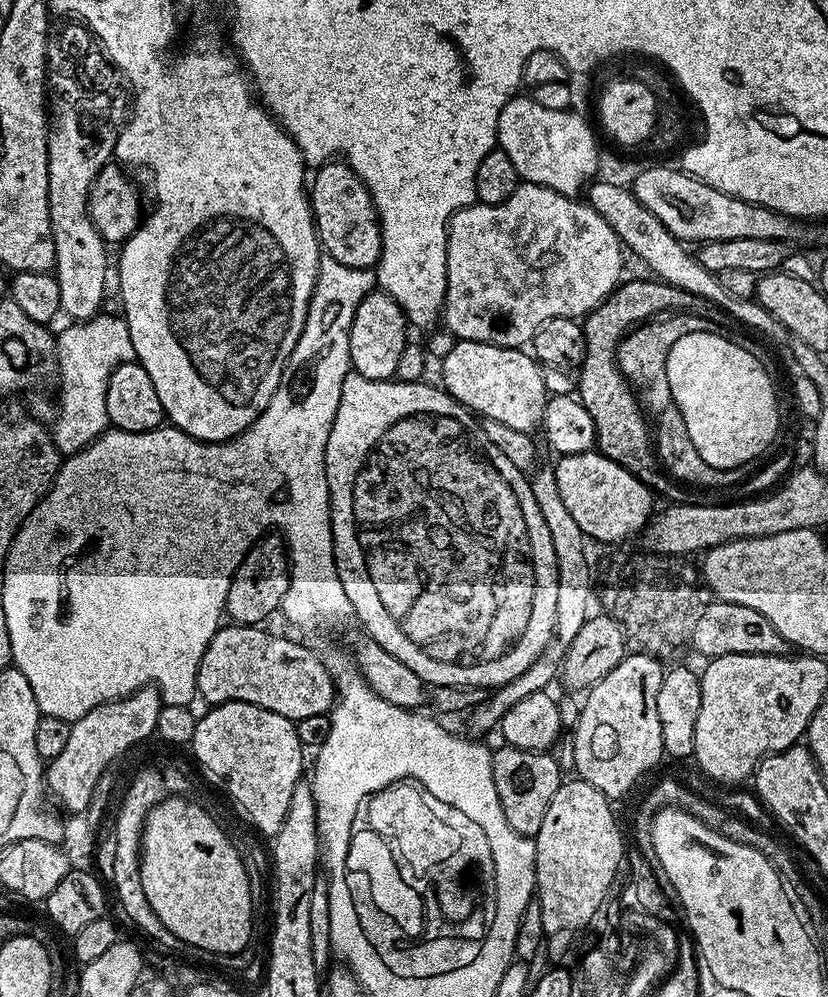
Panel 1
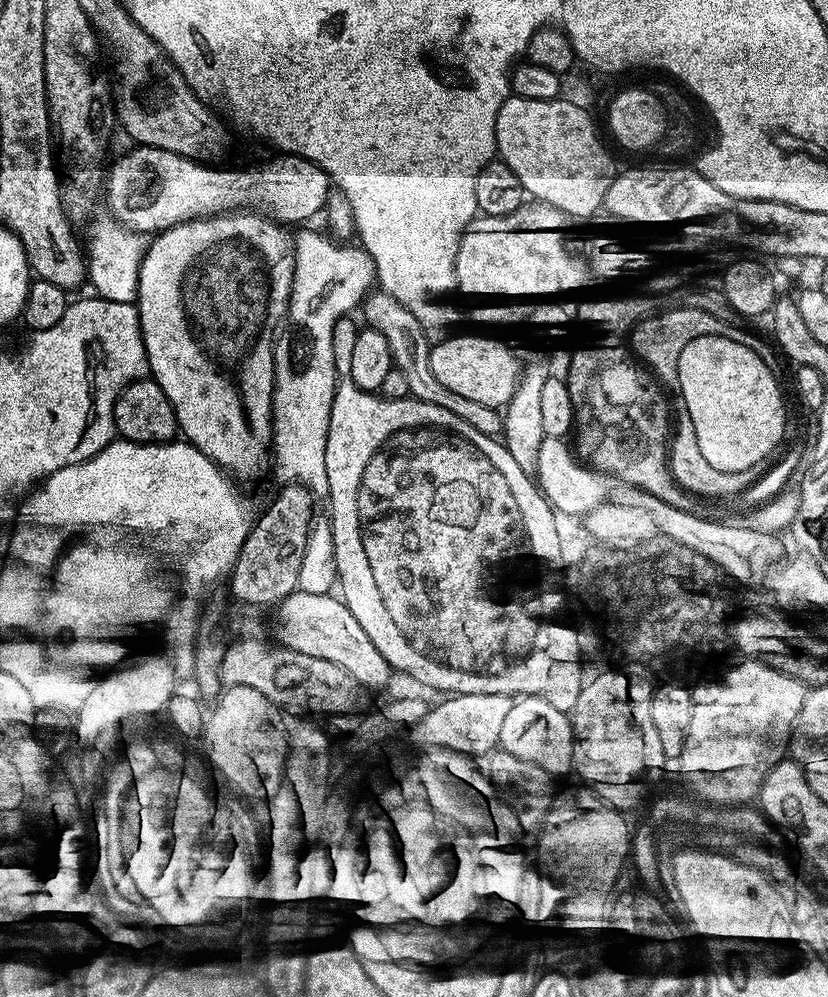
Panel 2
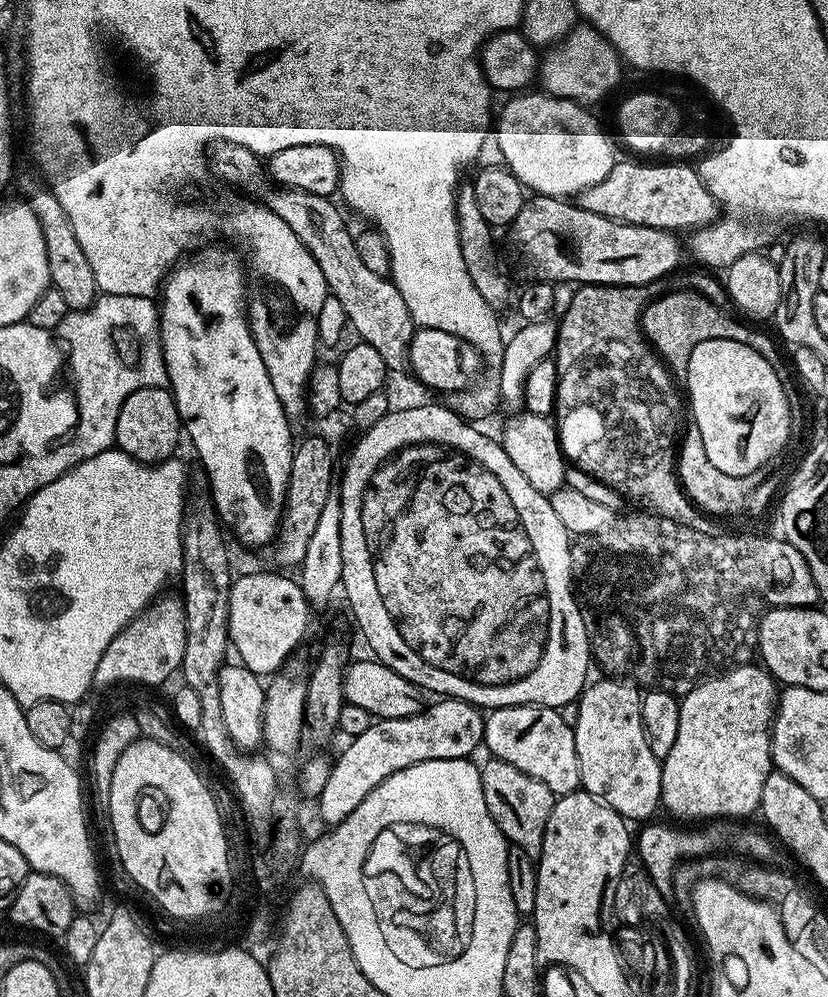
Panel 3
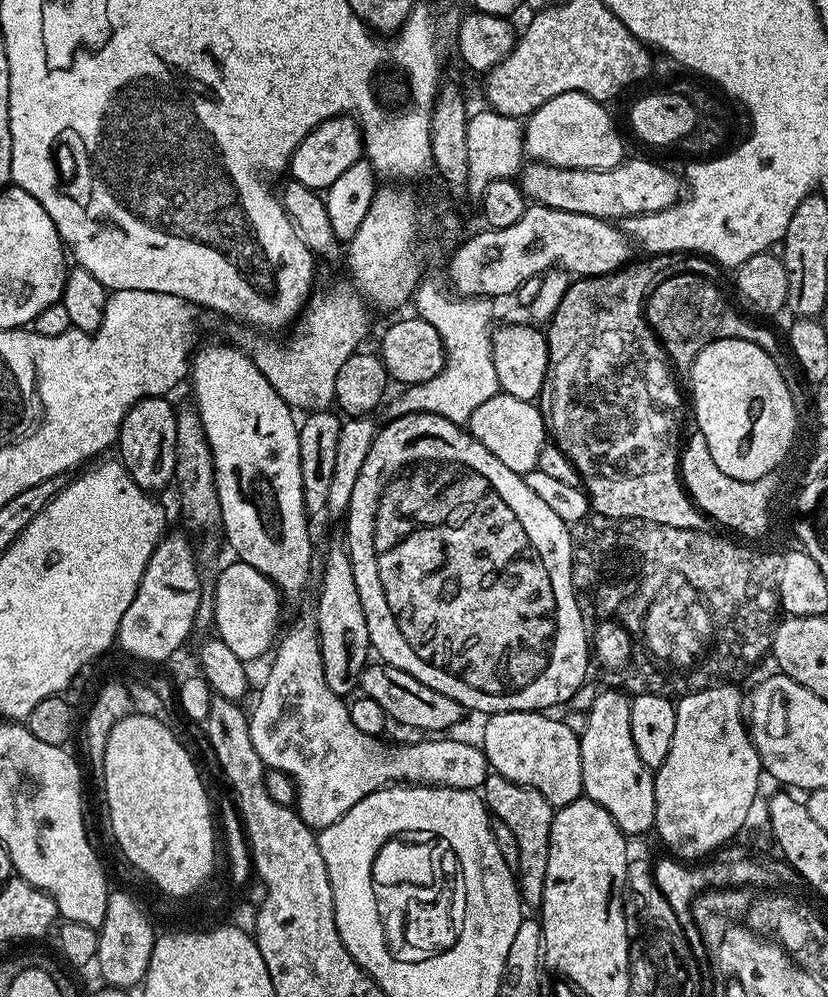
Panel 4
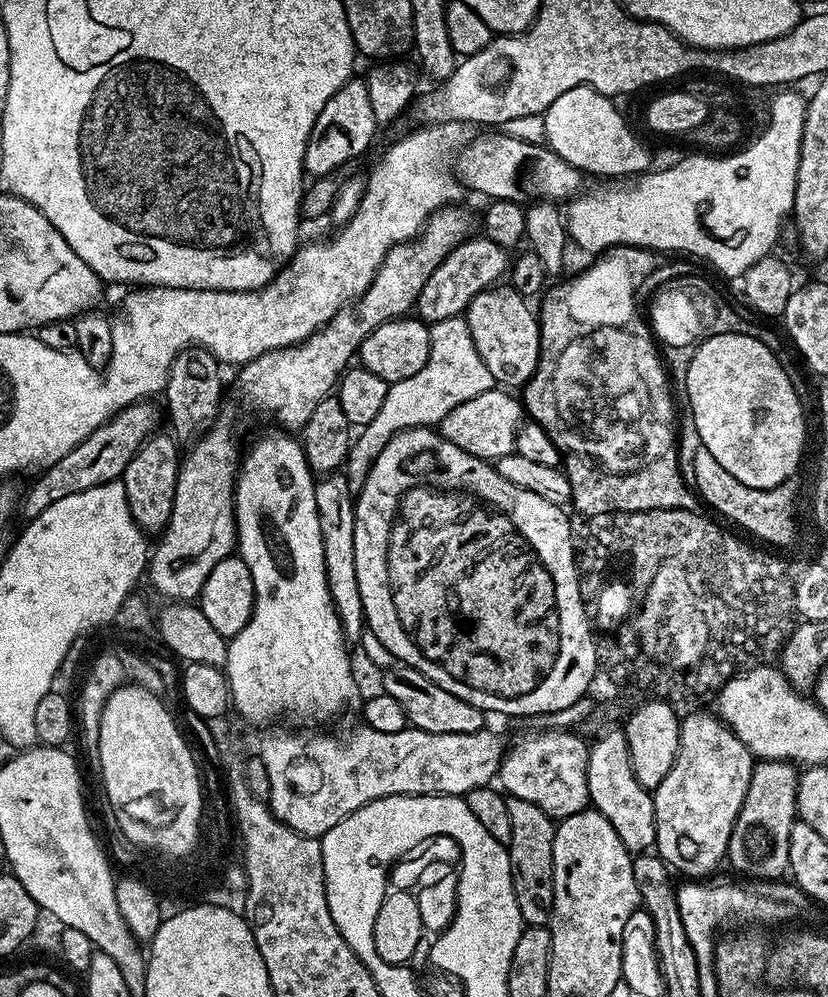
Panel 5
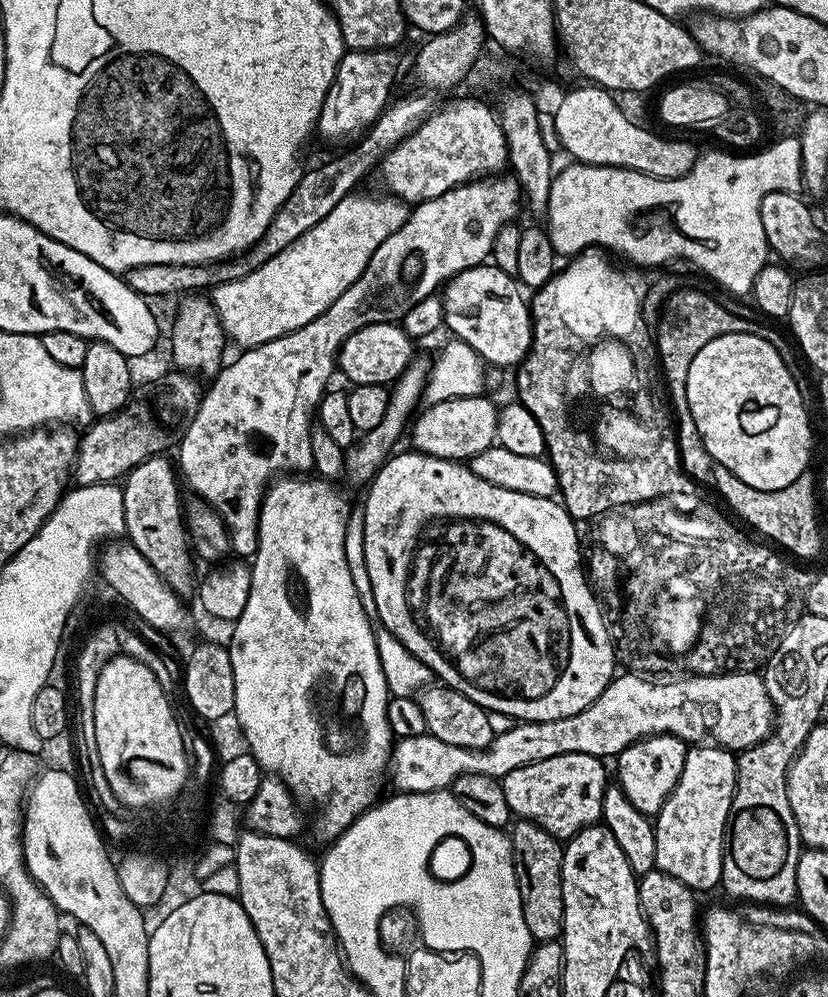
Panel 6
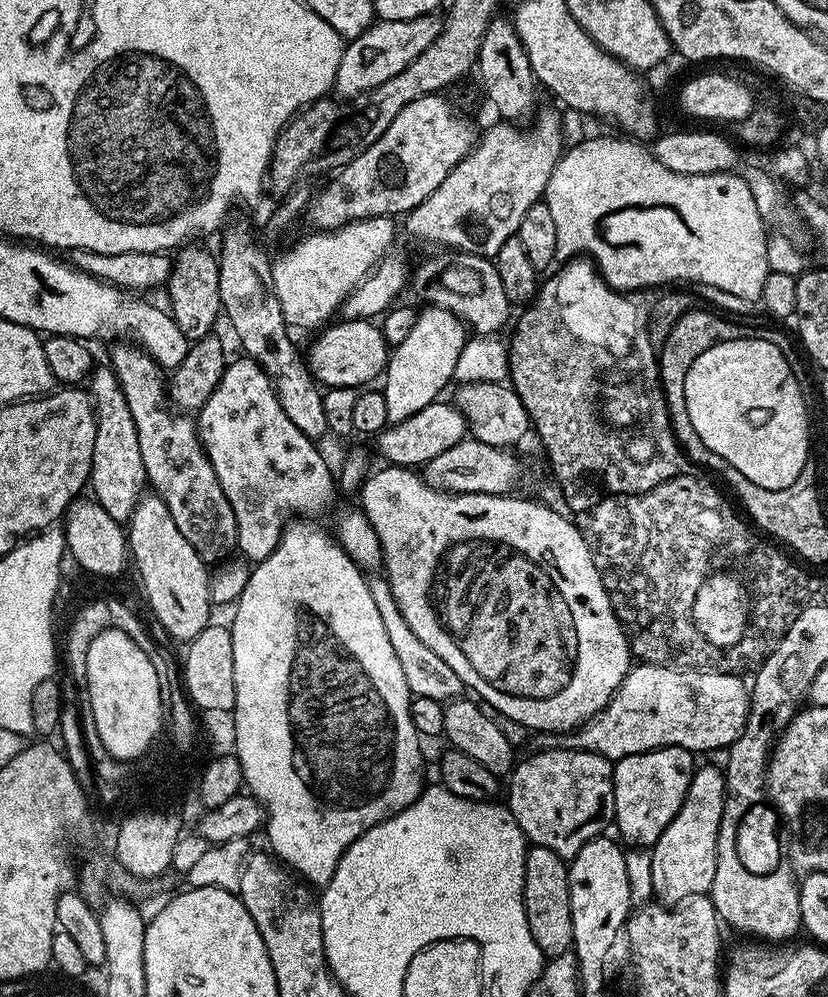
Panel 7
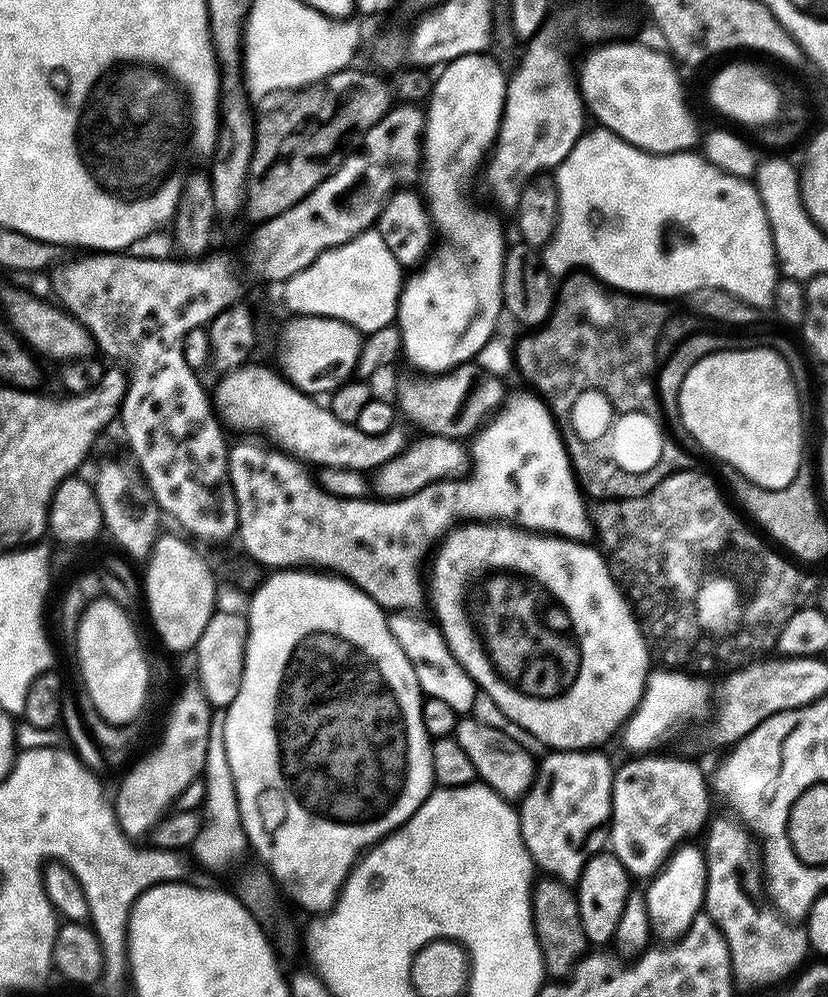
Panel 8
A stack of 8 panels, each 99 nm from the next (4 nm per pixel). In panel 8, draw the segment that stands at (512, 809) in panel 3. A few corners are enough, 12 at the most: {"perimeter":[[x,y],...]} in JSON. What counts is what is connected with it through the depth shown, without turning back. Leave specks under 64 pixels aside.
{"perimeter":[[533,883],[532,929],[549,977],[589,951],[573,885]]}

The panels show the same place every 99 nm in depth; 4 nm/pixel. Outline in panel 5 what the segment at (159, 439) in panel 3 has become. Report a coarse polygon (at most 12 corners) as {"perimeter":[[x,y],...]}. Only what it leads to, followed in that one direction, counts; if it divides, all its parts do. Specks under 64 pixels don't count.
{"perimeter":[[148,437],[122,477],[130,514],[159,534],[174,510],[182,452]]}

